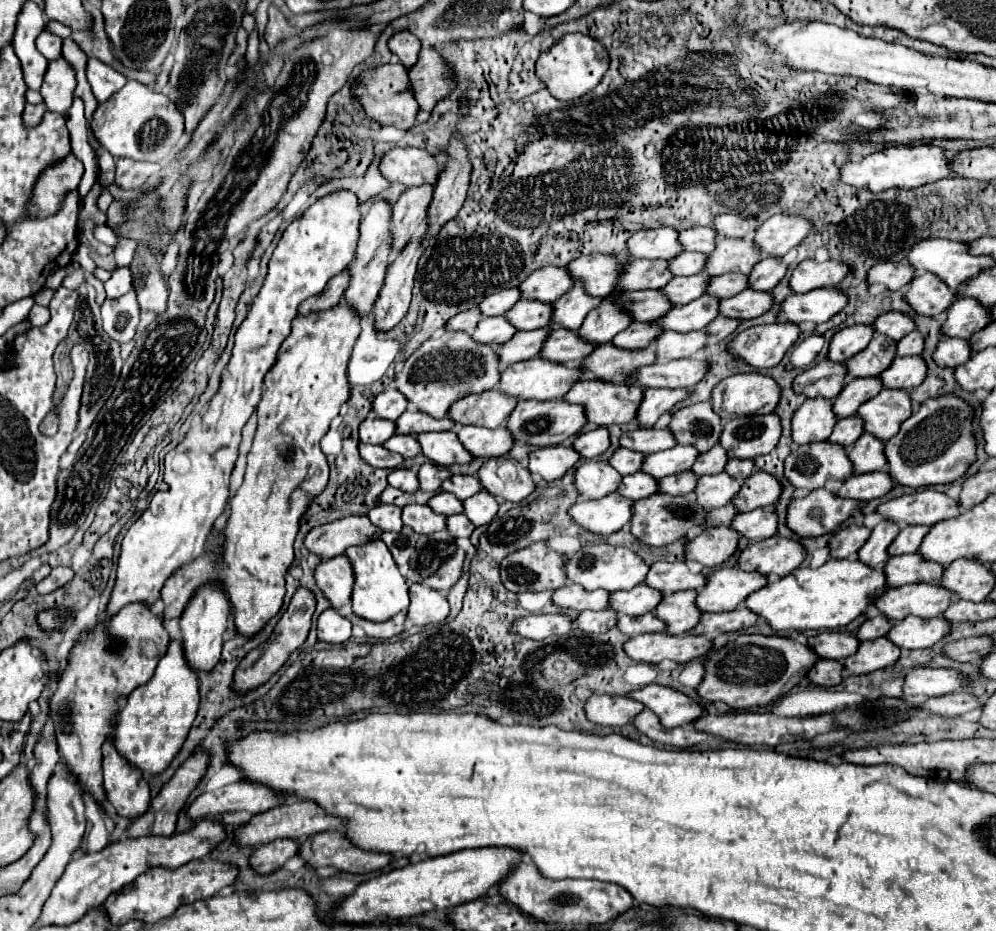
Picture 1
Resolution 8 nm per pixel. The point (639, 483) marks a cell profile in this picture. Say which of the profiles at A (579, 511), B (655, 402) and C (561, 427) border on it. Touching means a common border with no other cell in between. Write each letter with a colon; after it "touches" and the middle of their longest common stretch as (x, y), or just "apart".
A: touches (624, 496)
B: apart
C: apart

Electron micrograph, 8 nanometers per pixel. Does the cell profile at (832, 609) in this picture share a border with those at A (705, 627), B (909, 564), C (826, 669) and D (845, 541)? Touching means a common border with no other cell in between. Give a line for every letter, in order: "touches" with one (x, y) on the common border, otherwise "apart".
A: touches (751, 610)
B: touches (885, 578)
C: apart
D: touches (843, 558)

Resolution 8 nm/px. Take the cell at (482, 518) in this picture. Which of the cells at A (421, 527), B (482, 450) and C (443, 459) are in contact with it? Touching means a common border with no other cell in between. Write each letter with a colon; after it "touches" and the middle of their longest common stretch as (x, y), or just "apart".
A: apart
B: apart
C: apart

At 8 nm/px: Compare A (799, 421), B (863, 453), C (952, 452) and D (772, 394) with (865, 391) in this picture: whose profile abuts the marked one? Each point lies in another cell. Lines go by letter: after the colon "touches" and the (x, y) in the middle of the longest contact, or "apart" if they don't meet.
A: touches (834, 410)
B: apart
C: apart
D: apart

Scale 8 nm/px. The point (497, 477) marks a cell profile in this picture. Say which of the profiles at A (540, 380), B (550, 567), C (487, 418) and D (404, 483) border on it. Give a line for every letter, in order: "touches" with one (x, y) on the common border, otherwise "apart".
A: apart
B: apart
C: apart
D: apart

